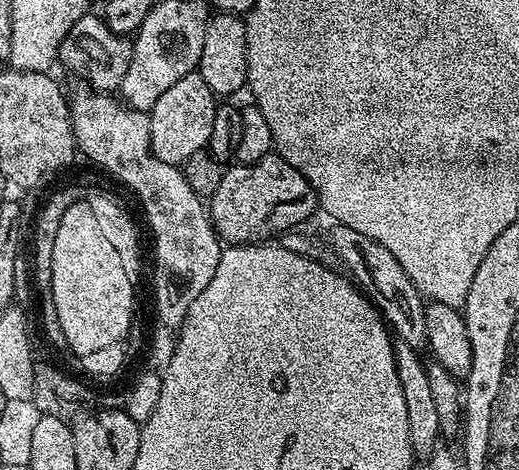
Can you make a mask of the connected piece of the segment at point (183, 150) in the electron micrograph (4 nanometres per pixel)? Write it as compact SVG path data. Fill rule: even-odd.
M198 71L185 74L185 78L180 78L178 82L173 82L173 86L169 86L169 90L165 90L165 94L161 94L161 98L157 98L157 102L150 110L151 118L151 149L157 158L161 158L161 162L183 166L193 154L207 148L209 142L209 134L213 134L213 114L217 107L217 97L214 92L209 90L209 86L205 86L205 78L201 78Z

